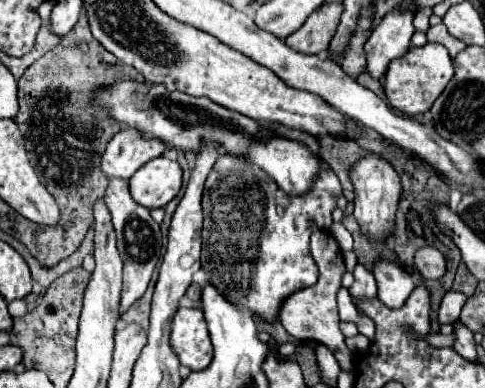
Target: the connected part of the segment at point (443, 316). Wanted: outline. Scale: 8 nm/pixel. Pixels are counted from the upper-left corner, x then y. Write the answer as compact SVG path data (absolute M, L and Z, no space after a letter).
M450 290L444 298L442 298L442 304L440 304L440 312L438 312L438 320L440 324L454 324L460 316L460 310L462 306L466 304L468 296L464 296L462 292L454 292Z

